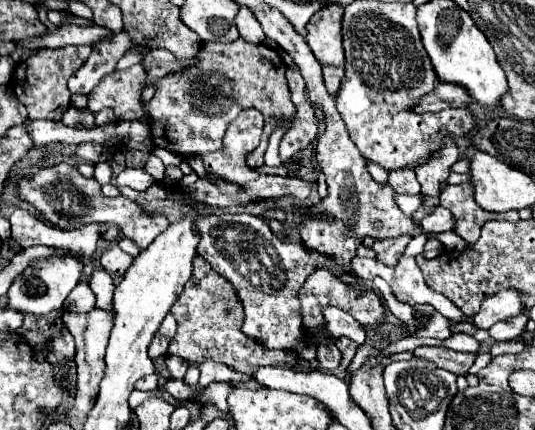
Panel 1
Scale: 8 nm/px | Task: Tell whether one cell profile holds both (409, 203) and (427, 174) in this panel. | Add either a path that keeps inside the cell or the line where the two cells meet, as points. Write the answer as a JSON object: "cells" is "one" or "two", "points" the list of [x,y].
{"cells":"two","points":[[411,218],[412,215],[422,206],[423,202],[425,201],[425,196],[423,196],[423,193],[421,192]]}

